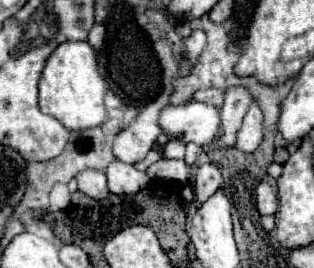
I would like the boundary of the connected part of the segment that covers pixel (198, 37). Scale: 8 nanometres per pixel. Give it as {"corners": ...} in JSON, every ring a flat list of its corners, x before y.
{"corners":[[194,28,192,34,184,40,184,44,186,44,188,60,180,66,180,70,178,70,180,76,188,76,188,74,194,70,194,66,196,66,196,62,198,62,198,56,200,56,200,52,202,52,204,46,206,46,206,34,204,34,200,28]]}

